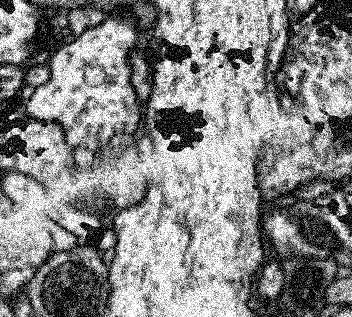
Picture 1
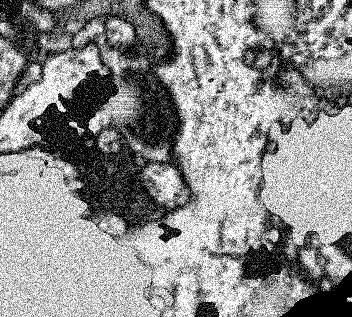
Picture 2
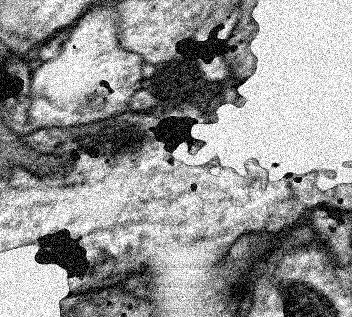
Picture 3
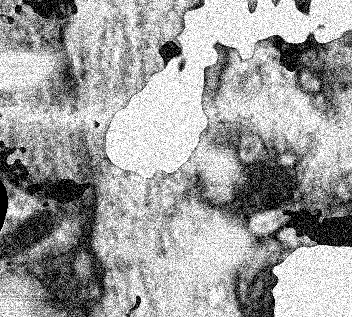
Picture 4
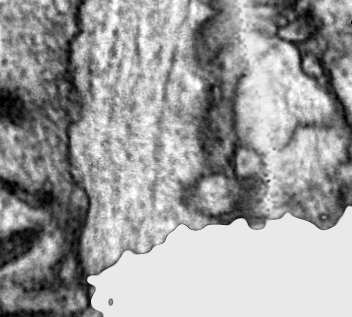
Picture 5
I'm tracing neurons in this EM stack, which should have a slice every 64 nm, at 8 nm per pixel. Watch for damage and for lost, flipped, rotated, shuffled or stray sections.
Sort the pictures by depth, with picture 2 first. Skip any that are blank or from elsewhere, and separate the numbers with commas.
2, 3, 5, 4, 1

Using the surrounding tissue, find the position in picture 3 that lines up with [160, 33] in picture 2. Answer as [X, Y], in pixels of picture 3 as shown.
[56, 177]

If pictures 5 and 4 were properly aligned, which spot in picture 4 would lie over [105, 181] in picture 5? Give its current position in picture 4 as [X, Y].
[114, 177]

